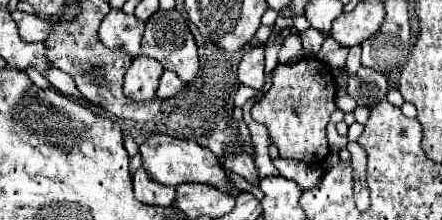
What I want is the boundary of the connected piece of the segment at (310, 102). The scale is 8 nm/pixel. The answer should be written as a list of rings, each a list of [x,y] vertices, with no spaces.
[[[303,57],[297,63],[287,63],[287,65],[277,65],[273,71],[273,87],[263,95],[261,101],[257,101],[251,109],[251,115],[257,123],[263,123],[269,129],[273,145],[277,145],[279,153],[283,159],[295,159],[303,163],[317,163],[323,161],[329,155],[329,145],[327,145],[327,123],[331,113],[335,111],[335,81],[333,73],[327,67],[327,63],[319,61],[317,57]]]

